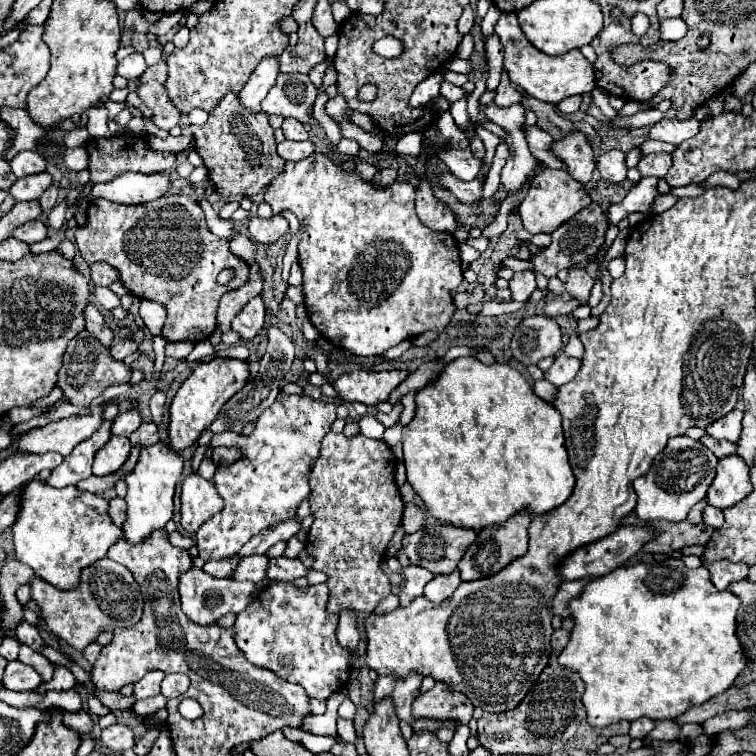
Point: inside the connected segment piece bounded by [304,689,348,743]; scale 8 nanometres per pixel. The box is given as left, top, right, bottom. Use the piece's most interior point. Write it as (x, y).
(325, 724)

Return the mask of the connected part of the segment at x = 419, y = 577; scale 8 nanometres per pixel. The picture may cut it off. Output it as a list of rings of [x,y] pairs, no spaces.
[[[408,565],[404,567],[404,583],[400,587],[400,605],[406,607],[410,601],[420,597],[424,593],[424,585],[432,579],[434,575],[418,565]]]

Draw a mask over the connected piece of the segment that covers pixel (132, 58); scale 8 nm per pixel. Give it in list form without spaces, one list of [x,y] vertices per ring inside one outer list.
[[[134,53],[134,55],[128,55],[126,59],[122,59],[118,63],[118,75],[126,77],[128,81],[138,81],[144,75],[146,67],[148,65],[146,65],[144,57],[140,53]]]

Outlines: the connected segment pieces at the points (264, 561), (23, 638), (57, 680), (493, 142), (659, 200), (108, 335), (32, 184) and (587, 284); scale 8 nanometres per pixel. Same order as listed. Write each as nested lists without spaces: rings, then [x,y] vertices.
[[[250,555],[240,561],[234,579],[236,581],[252,581],[260,583],[266,579],[266,569],[268,569],[268,557],[266,555]]]
[[[22,621],[20,625],[18,625],[18,629],[16,629],[16,635],[18,635],[18,641],[20,643],[24,643],[24,645],[28,645],[30,649],[34,649],[34,651],[42,651],[44,649],[44,639],[40,637],[40,633],[38,633],[38,629],[34,627],[34,625],[28,625],[26,621]]]
[[[56,666],[54,669],[53,678],[50,682],[43,683],[36,691],[44,693],[44,691],[55,690],[55,691],[67,691],[76,684],[76,678],[72,672],[62,666]]]
[[[477,123],[474,124],[474,129],[477,135],[482,140],[486,150],[486,154],[483,161],[490,166],[493,161],[496,148],[500,143],[500,139],[490,131],[487,131],[486,129],[478,126]]]
[[[658,194],[654,201],[652,210],[657,214],[663,213],[664,211],[673,207],[677,202],[677,200],[678,198],[671,194],[667,194],[667,195]]]
[[[90,303],[90,307],[86,307],[86,331],[96,337],[104,347],[110,347],[114,341],[114,333],[106,327],[104,317],[100,315],[100,311]]]
[[[38,173],[38,175],[30,175],[30,177],[20,177],[10,193],[16,201],[32,201],[32,199],[40,199],[40,195],[50,187],[52,177],[48,177],[48,173]]]
[[[570,267],[570,269],[568,269],[566,291],[568,291],[574,299],[578,299],[582,305],[588,303],[592,285],[594,285],[594,279],[586,273],[584,267]]]

